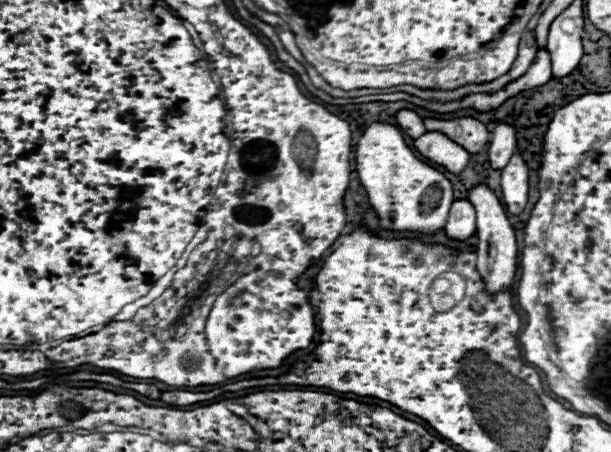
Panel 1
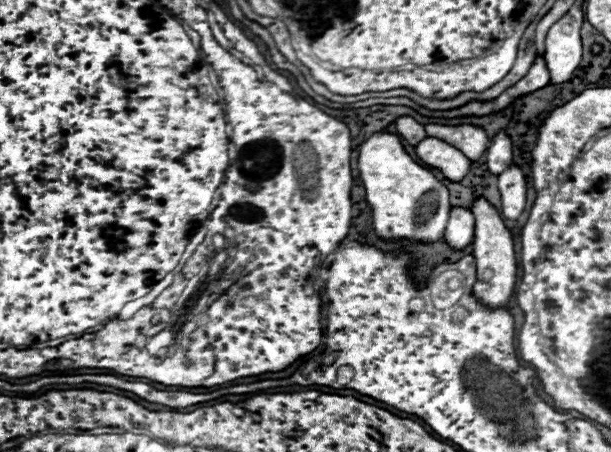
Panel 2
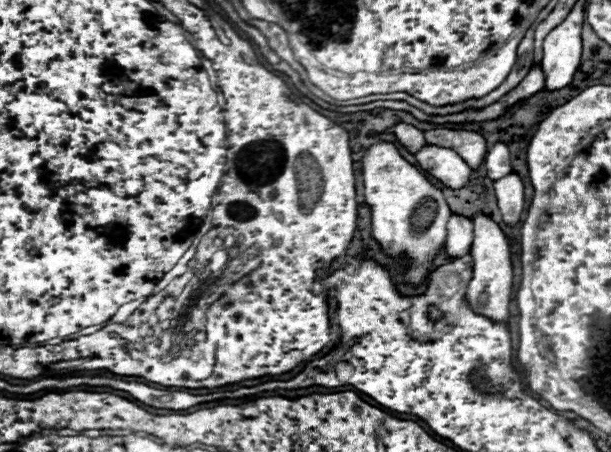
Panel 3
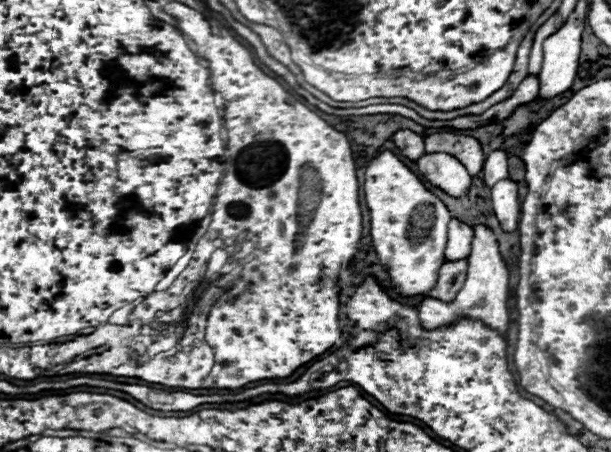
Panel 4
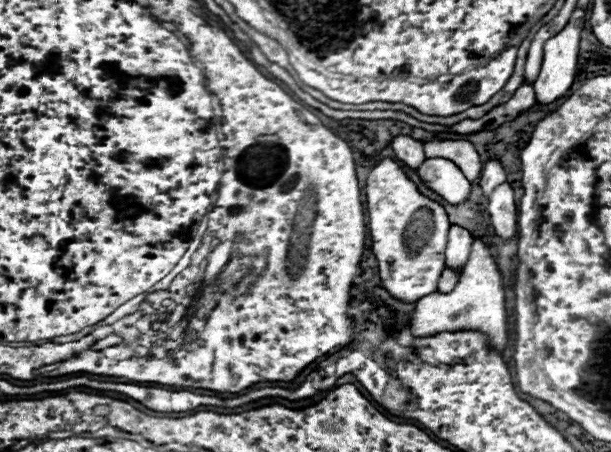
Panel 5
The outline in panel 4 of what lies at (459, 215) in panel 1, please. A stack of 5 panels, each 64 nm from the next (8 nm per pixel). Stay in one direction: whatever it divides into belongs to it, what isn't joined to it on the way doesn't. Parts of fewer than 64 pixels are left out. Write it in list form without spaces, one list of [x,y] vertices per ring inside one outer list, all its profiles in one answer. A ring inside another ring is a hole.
[[[450,220],[448,226],[448,244],[446,244],[446,260],[456,262],[464,260],[470,254],[470,244],[474,238],[474,230],[458,220]]]

